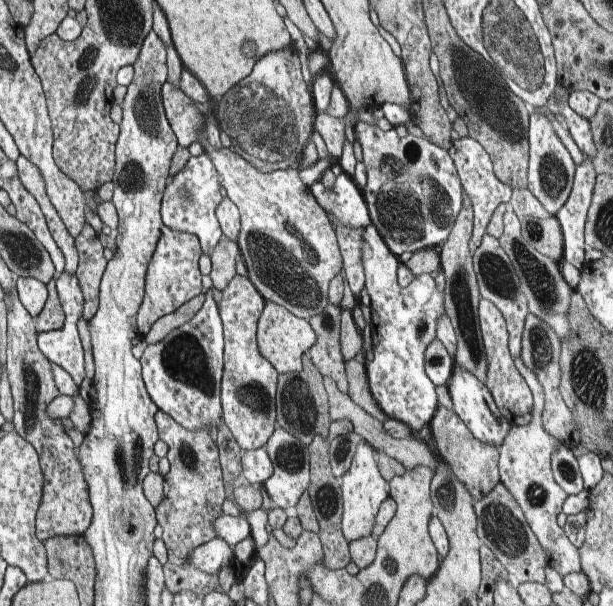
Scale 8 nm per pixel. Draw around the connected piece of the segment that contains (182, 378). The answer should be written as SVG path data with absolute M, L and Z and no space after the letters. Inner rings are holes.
M208 287L200 311L184 325L171 331L161 342L148 344L141 357L144 382L158 409L173 416L189 430L212 430L223 421L221 379L223 376L223 323L219 307Z

